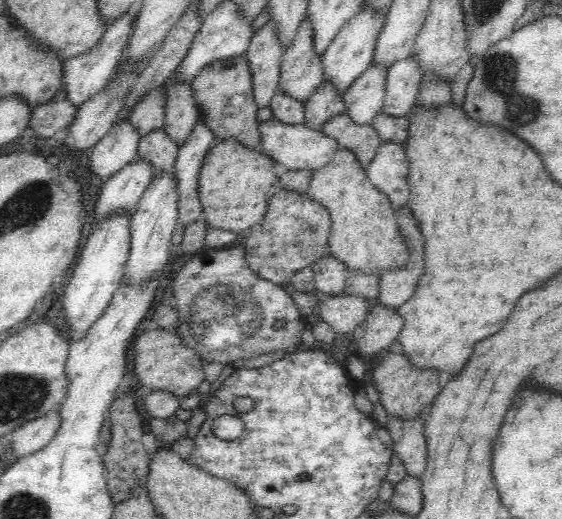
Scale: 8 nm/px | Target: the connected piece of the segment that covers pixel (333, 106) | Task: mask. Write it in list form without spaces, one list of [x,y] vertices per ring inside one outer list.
[[[323,80],[316,91],[303,103],[304,124],[316,130],[322,130],[324,122],[339,113],[346,112],[344,98],[336,92],[336,86]]]

